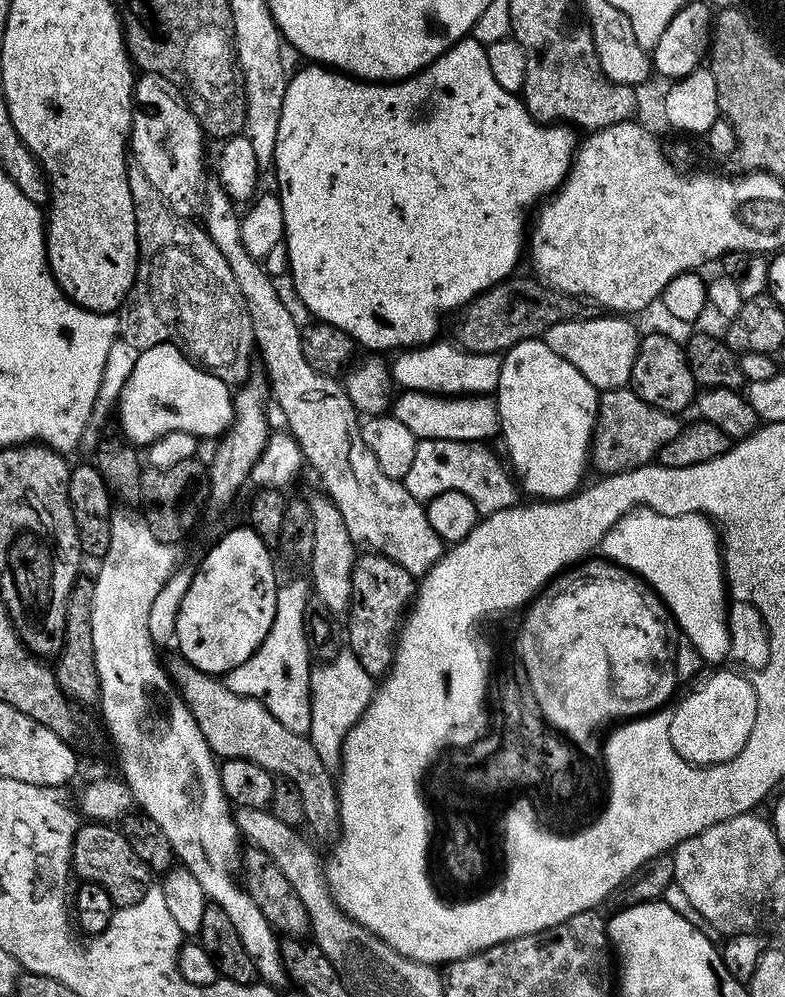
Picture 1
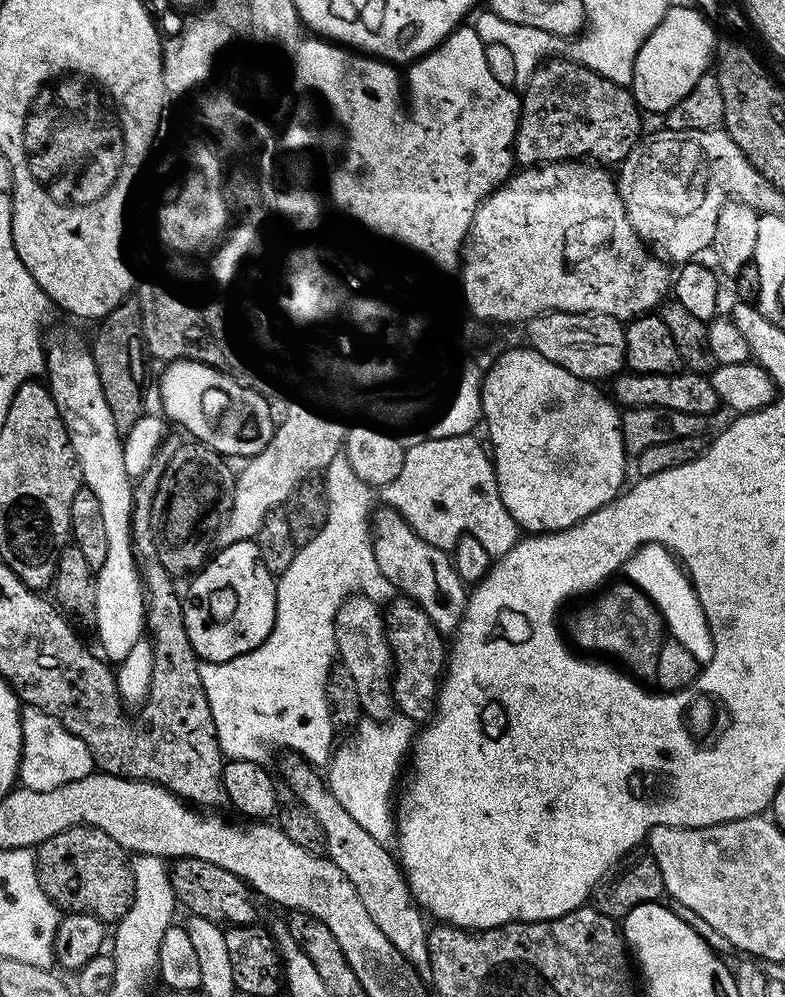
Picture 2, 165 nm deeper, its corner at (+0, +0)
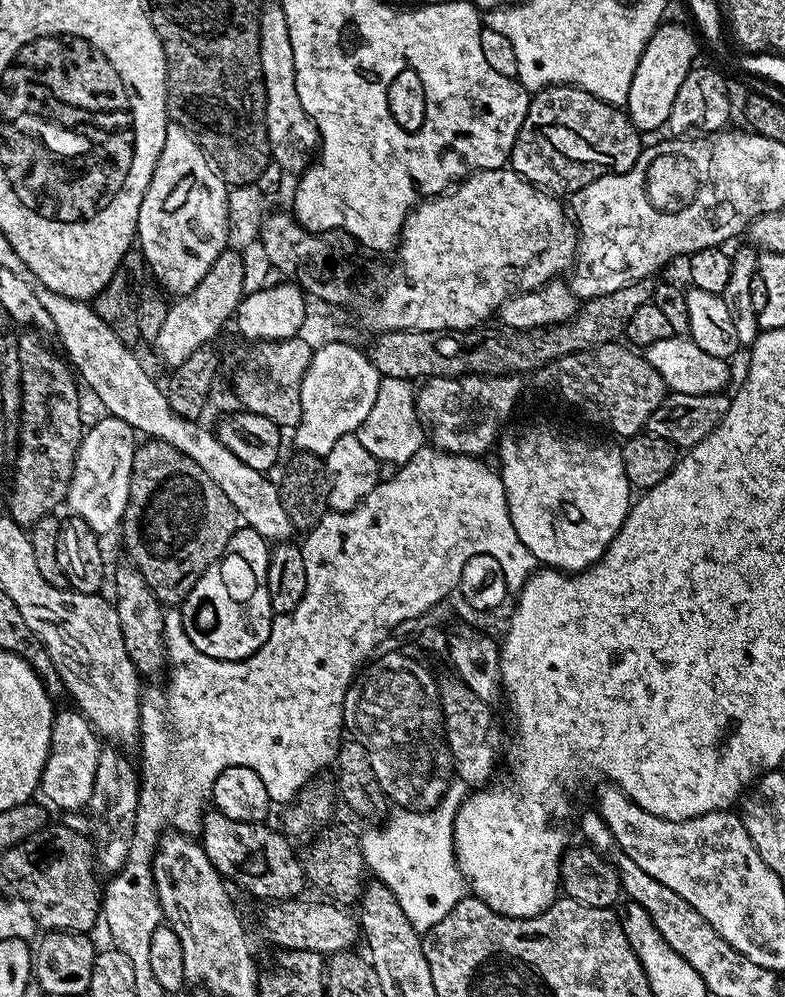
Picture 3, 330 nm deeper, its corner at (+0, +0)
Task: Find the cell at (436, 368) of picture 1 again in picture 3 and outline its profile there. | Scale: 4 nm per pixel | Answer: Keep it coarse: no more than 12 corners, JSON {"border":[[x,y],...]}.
{"border":[[381,377],[357,429],[382,464],[405,464],[426,432],[409,381]]}

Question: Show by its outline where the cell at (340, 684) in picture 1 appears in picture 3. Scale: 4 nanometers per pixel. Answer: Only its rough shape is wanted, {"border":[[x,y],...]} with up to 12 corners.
{"border":[[453,777],[427,810],[393,809],[359,835],[367,871],[427,932],[466,894]]}

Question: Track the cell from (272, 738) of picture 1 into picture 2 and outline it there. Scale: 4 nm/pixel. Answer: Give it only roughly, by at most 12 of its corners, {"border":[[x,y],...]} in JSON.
{"border":[[292,754],[284,780],[329,860],[422,978],[426,916],[397,857]]}

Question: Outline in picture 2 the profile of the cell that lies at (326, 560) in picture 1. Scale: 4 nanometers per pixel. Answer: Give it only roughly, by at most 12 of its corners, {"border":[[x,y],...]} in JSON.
{"border":[[359,594],[336,615],[336,654],[361,713],[394,712],[394,665],[379,603]]}

